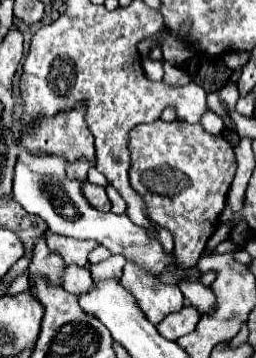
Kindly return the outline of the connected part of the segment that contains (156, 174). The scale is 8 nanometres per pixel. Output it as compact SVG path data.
M162 119L154 123L140 123L130 131L130 185L142 195L148 217L158 227L168 229L174 237L174 259L176 267L188 269L194 267L206 247L206 241L212 237L212 233L218 227L218 215L224 207L226 193L232 185L234 173L236 173L236 161L232 145L224 137L216 137L204 131L200 123L184 123L180 119L166 123Z

